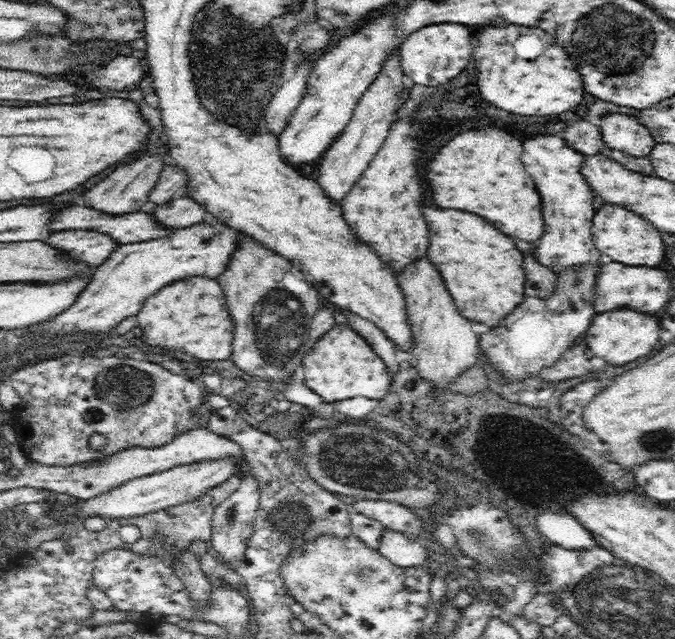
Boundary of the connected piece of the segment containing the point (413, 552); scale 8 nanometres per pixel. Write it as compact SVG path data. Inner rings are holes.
M385 527L377 543L377 549L398 566L417 565L428 558L424 540L413 540L408 535Z

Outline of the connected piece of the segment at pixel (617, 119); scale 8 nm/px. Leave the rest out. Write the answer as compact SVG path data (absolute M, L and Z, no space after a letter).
M610 116L602 122L602 134L606 140L606 146L622 152L630 158L646 158L656 148L654 140L634 122L634 118L624 116Z

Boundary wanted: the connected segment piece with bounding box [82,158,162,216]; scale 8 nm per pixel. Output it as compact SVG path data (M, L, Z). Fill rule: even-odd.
M154 158L138 160L136 164L120 168L112 176L108 176L106 180L102 180L94 188L90 188L88 192L84 192L82 204L86 208L92 208L95 212L102 212L110 216L124 216L124 214L139 212L140 207L146 204L147 190L150 190L152 184L156 182L160 168L162 168L162 162L154 160Z

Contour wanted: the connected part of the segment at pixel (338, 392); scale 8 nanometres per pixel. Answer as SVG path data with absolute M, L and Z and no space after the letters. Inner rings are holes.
M334 326L330 334L318 340L306 354L304 354L304 372L306 372L306 386L320 394L324 402L344 400L354 396L368 396L368 398L384 398L390 390L390 378L382 364L382 360L372 352L372 348L364 342L364 338L344 326Z

